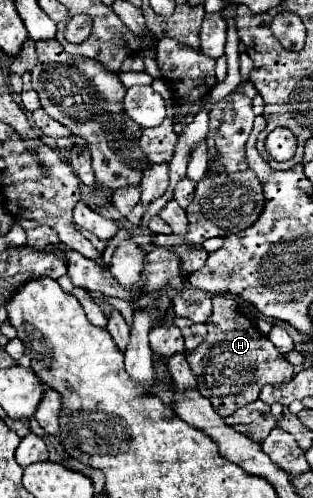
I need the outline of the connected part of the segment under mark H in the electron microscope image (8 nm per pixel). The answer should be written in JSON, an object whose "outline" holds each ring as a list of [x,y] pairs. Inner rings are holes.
{"outline":[[[219,294],[213,296],[211,316],[211,322],[207,322],[207,340],[193,352],[187,352],[187,362],[191,362],[191,370],[195,370],[199,392],[211,400],[219,416],[227,418],[237,408],[257,400],[261,386],[289,382],[295,368],[275,346],[271,346],[271,342],[255,328],[255,324],[237,310],[237,302],[233,298]]]}

